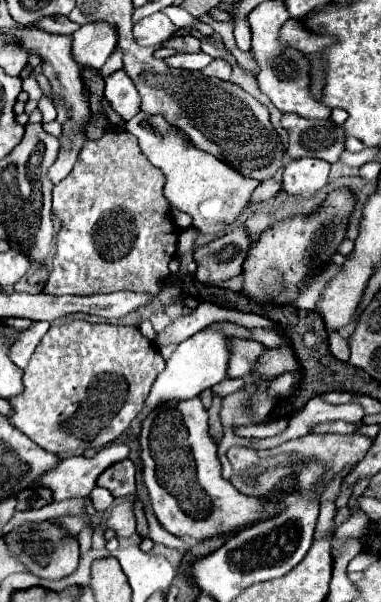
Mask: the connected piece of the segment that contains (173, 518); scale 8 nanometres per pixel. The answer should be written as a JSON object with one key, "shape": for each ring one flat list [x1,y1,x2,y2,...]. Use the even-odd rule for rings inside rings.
{"shape":[[199,396,157,406,143,420,137,440,141,444,143,484,147,486,153,514,173,536,191,536,199,542,227,538,257,522,275,518,285,510,283,504,267,498,243,496,231,482,223,480,217,444,209,438,207,410]]}

